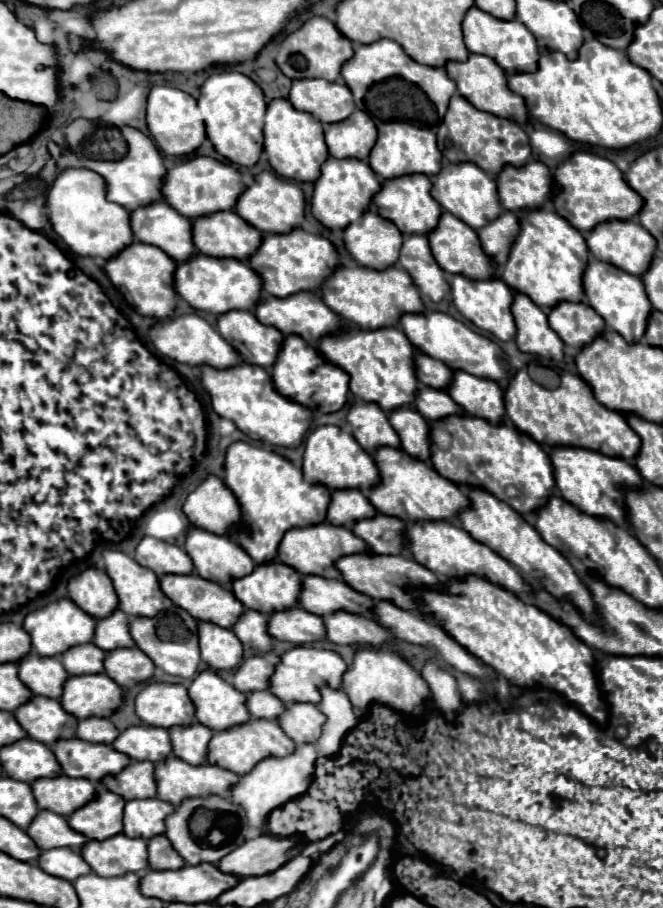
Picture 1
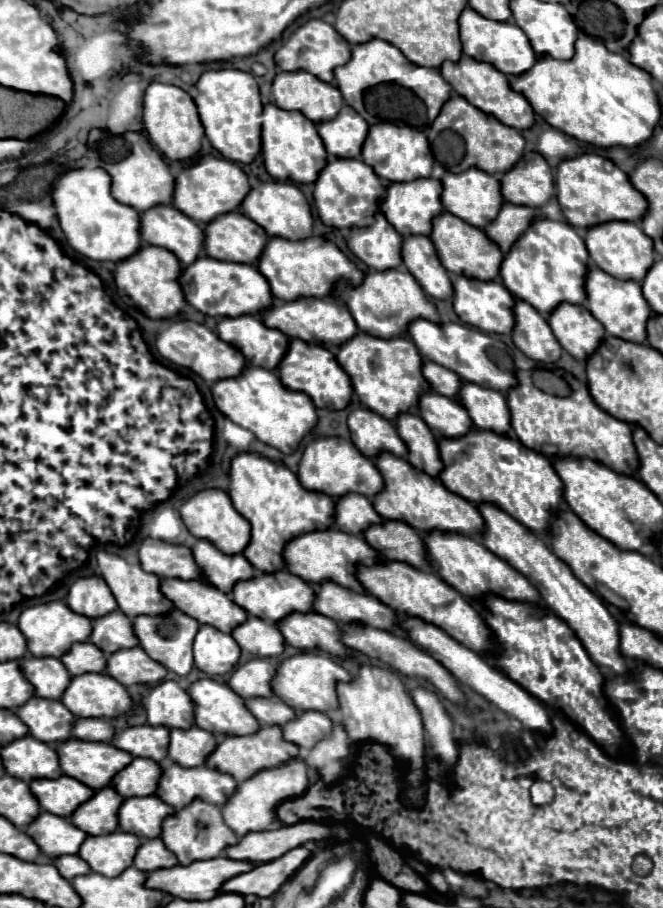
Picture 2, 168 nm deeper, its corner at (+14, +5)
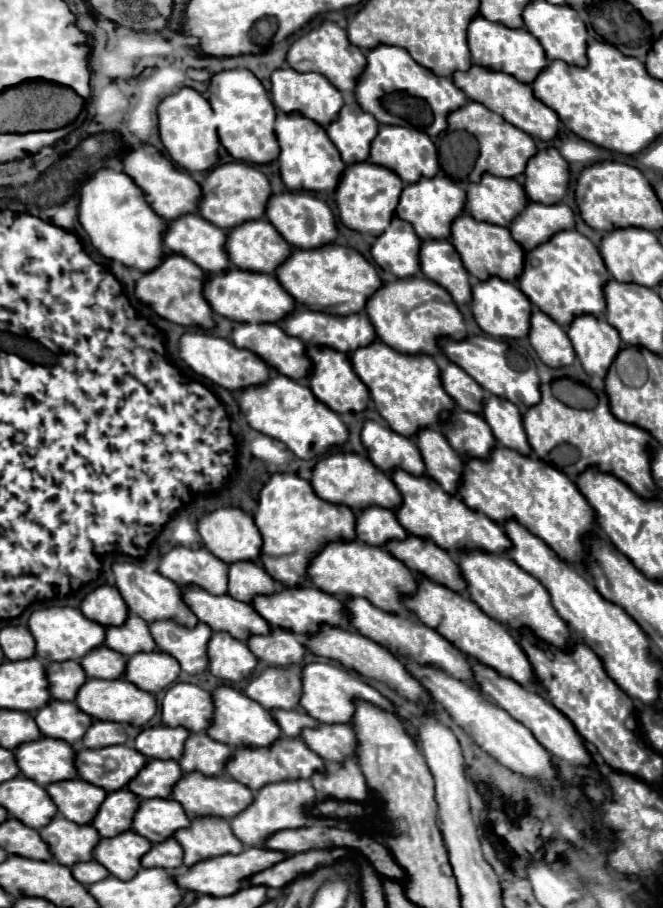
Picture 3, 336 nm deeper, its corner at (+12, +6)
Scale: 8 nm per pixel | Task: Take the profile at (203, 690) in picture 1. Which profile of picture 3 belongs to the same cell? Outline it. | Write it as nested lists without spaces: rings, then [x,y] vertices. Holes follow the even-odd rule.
[[[220,686],[214,694],[214,722],[206,730],[210,738],[228,744],[228,746],[248,746],[248,748],[264,748],[272,746],[282,736],[282,730],[278,722],[272,718],[272,714],[262,708],[258,702],[248,698],[246,694],[230,688],[230,686]]]

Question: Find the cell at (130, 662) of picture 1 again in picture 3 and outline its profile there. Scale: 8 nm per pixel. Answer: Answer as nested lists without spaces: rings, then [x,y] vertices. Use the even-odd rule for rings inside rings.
[[[140,652],[128,658],[124,678],[140,690],[158,694],[180,674],[180,664],[166,652]]]

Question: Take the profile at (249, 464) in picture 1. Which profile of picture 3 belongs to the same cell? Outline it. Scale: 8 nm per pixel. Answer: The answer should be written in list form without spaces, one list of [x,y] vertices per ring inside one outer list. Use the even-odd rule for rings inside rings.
[[[274,474],[262,488],[254,522],[264,546],[260,564],[282,586],[296,588],[308,582],[308,564],[328,542],[350,542],[356,538],[356,516],[348,506],[338,506],[314,494],[308,480],[296,474]]]

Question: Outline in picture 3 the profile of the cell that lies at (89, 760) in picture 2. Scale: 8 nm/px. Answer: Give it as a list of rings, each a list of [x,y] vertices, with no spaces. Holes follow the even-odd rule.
[[[124,744],[98,750],[82,748],[76,752],[76,768],[80,776],[106,792],[122,790],[146,766],[146,762],[148,758],[144,758],[144,754]]]

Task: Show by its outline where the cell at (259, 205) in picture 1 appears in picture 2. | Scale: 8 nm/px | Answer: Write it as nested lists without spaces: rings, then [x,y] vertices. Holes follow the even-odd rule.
[[[262,181],[254,185],[244,197],[240,211],[258,223],[268,235],[282,235],[284,239],[304,239],[312,235],[312,213],[304,193],[294,183]]]

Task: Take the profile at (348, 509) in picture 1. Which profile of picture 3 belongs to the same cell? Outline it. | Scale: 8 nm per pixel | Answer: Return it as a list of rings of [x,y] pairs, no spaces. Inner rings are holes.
[[[366,508],[358,514],[356,520],[356,532],[358,540],[368,544],[368,546],[386,546],[390,540],[404,540],[408,532],[396,522],[396,514],[386,508]]]

